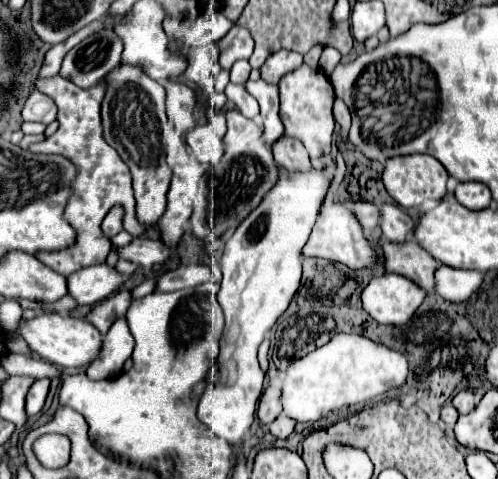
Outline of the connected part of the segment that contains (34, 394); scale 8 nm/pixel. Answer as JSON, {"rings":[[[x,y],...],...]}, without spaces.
{"rings":[[[50,379],[34,381],[34,385],[30,387],[30,391],[26,395],[26,413],[28,415],[36,415],[42,409],[44,399],[48,395],[48,387],[50,387]]]}

